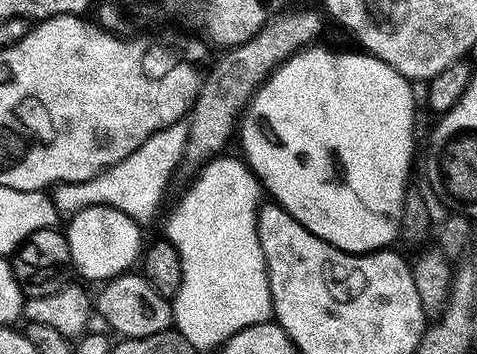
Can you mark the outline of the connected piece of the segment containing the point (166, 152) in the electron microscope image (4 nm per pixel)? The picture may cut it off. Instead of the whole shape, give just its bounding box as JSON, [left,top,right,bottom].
[51,121,187,225]

